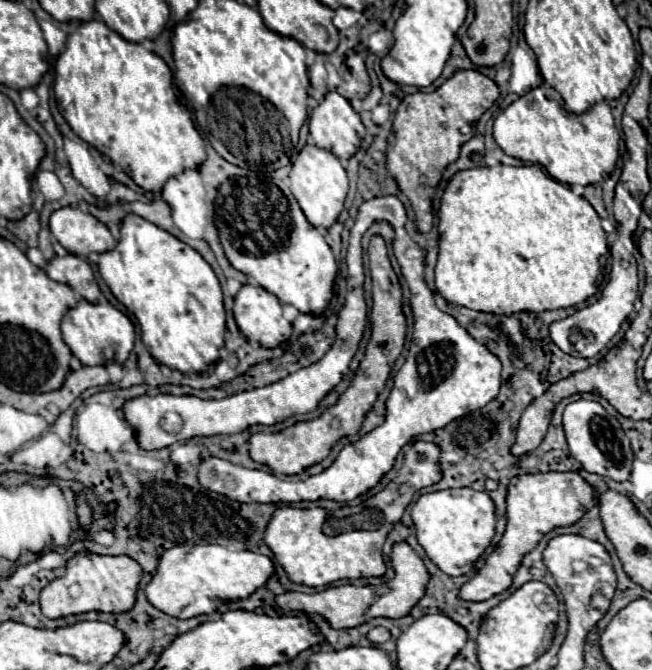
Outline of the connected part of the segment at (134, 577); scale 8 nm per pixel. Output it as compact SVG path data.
M80 553L68 561L62 577L54 579L48 587L42 589L40 607L42 613L50 619L80 615L88 611L126 613L136 603L136 591L140 579L142 579L142 567L126 555L106 557L94 553Z

